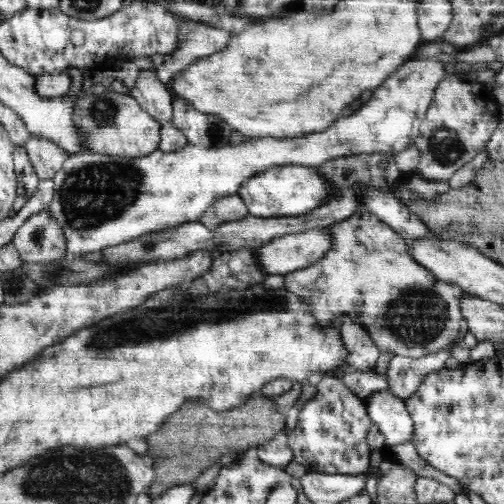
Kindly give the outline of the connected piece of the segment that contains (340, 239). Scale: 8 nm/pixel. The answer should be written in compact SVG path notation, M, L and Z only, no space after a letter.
M359 209L347 219L327 226L332 233L332 247L314 264L284 277L287 288L304 297L320 325L332 319L342 321L344 316L357 322L379 348L379 352L392 352L396 356L417 359L436 354L448 348L464 331L460 303L464 295L459 285L440 280L435 273L412 255L412 247L392 227L376 218L372 211Z

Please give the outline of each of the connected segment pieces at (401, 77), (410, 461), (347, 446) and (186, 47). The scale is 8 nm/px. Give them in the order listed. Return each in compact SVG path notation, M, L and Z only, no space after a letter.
M410 58L401 64L373 92L372 97L351 116L341 117L323 132L309 133L302 137L258 137L248 138L244 143L208 147L202 145L186 145L182 150L162 152L159 148L148 156L127 158L80 152L70 155L63 168L54 176L53 197L49 202L50 213L67 232L68 254L80 257L82 254L98 252L102 248L130 243L151 233L174 228L184 222L196 222L207 211L207 208L220 197L237 194L241 184L270 169L270 166L306 165L318 168L324 162L355 154L384 153L393 156L406 150L420 136L418 128L423 124L434 101L435 88L444 80L444 64L434 58Z
M411 441L397 444L395 447L387 450L396 462L406 468L412 469L420 478L436 479L442 484L450 486L456 494L464 490L464 487L456 480L456 478L446 476L446 473L430 466L430 463L427 460L424 460L418 452L416 452L416 447Z
M326 376L317 392L300 412L293 431L287 436L293 460L302 464L307 473L364 474L370 464L366 436L371 420L365 403L336 377Z
M184 19L179 24L177 38L179 38L177 49L165 56L162 65L155 66L156 76L164 84L170 84L176 74L197 58L224 50L224 47L230 42L231 36L224 29Z

